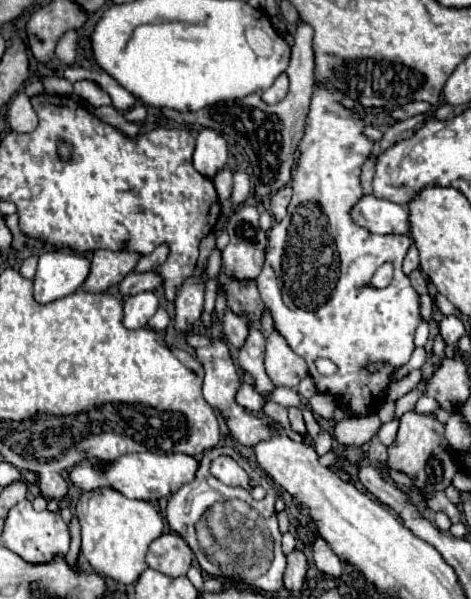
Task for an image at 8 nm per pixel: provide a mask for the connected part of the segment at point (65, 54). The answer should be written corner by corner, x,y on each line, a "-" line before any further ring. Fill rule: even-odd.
71,30
71,32
67,32
67,34
65,34
65,36
59,40
55,54
57,54
57,58
59,58
61,62
65,62
65,64
71,64
71,62
75,60
77,40
79,40
79,32
77,32
77,30

